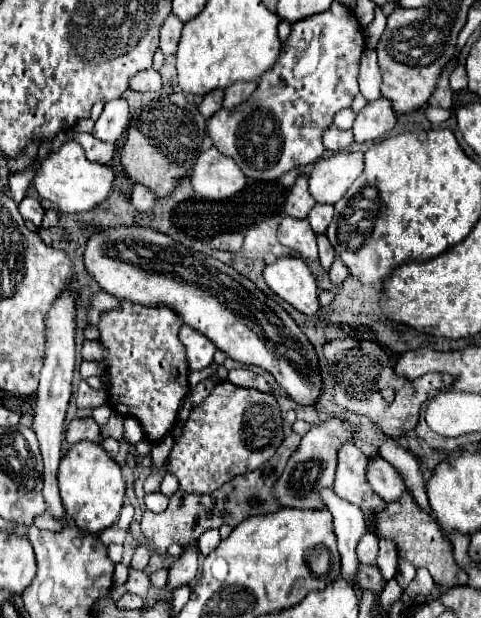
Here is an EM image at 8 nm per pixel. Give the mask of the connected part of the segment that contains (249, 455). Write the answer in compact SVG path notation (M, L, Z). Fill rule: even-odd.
M229 380L217 384L217 388L211 392L207 400L203 400L199 406L195 406L183 426L183 436L175 440L175 446L169 454L169 468L167 472L179 478L179 486L185 492L193 494L203 494L203 492L213 492L233 480L239 474L247 474L261 464L265 464L275 450L279 448L283 440L283 418L277 406L277 400L273 394L257 392L257 390L245 390L237 388Z

